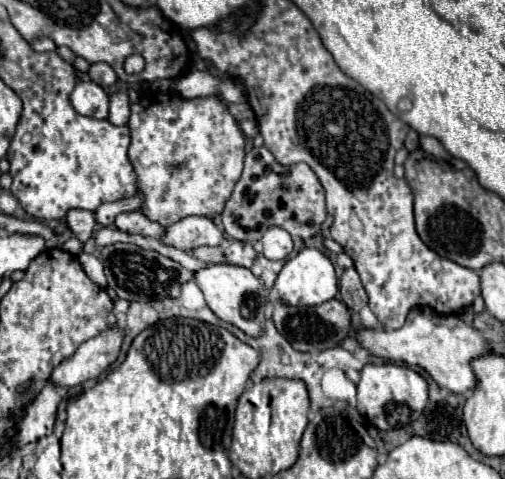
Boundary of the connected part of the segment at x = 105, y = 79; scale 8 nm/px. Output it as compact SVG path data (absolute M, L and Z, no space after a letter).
M94 63L94 65L90 65L88 75L90 75L90 79L92 79L94 83L98 83L100 87L110 87L110 85L114 85L116 79L118 79L116 73L114 73L114 69L112 69L110 65L106 65L106 63Z

